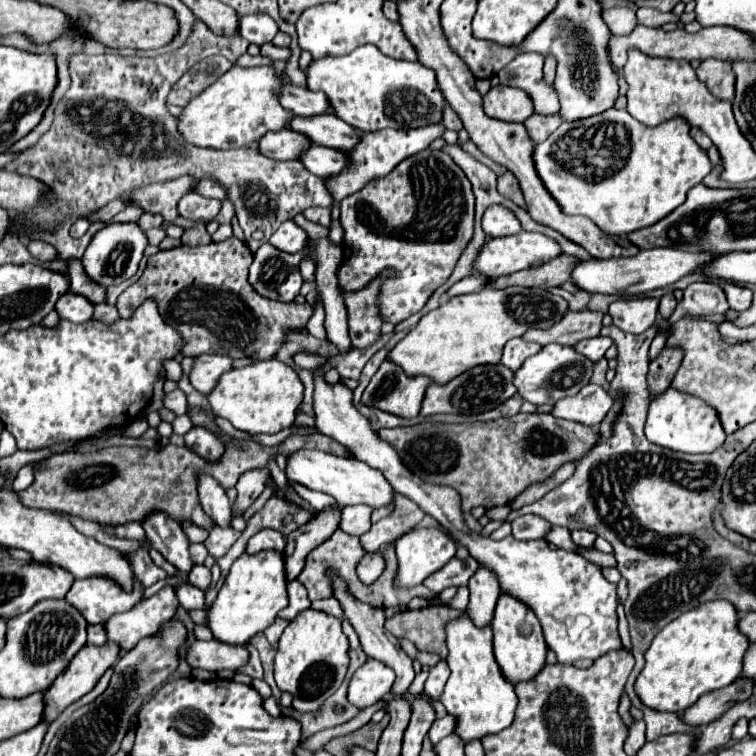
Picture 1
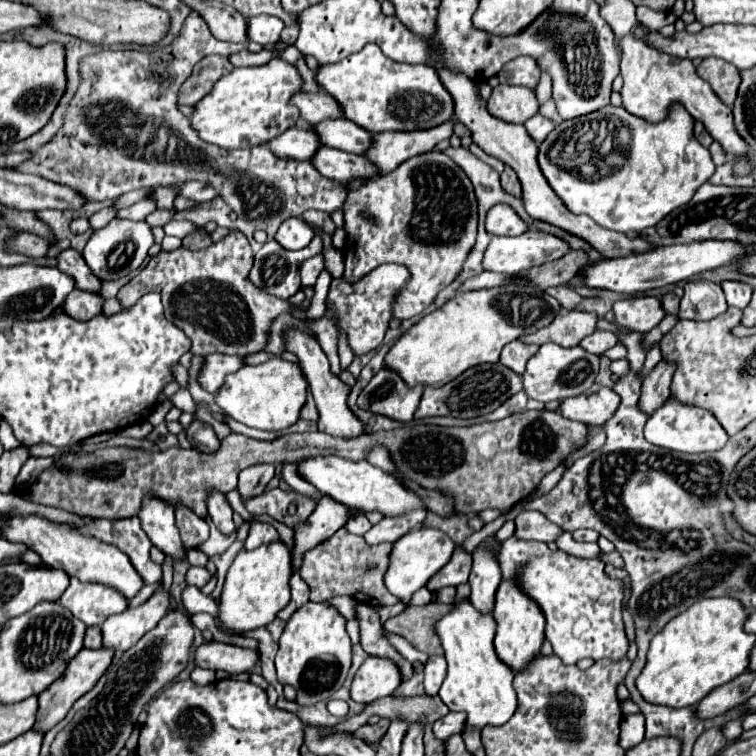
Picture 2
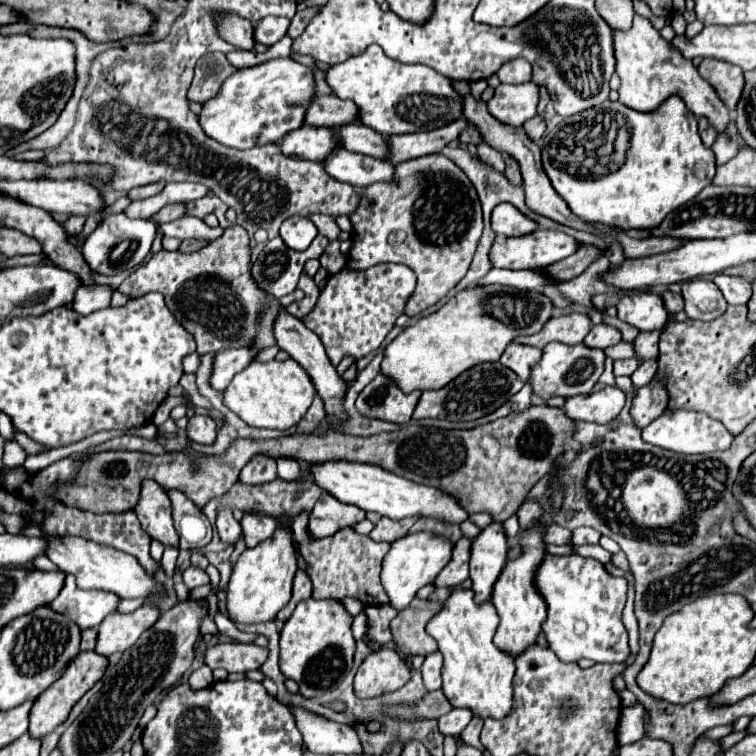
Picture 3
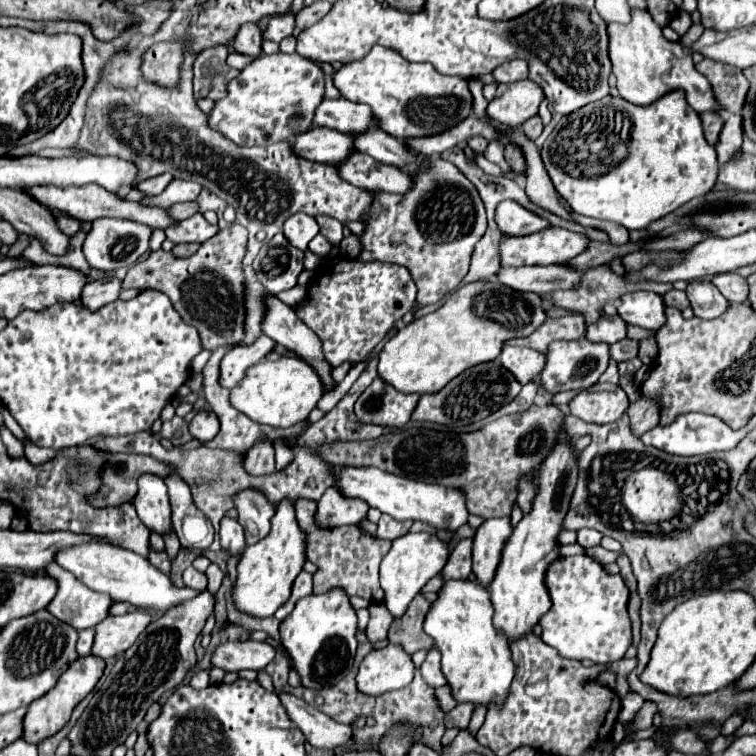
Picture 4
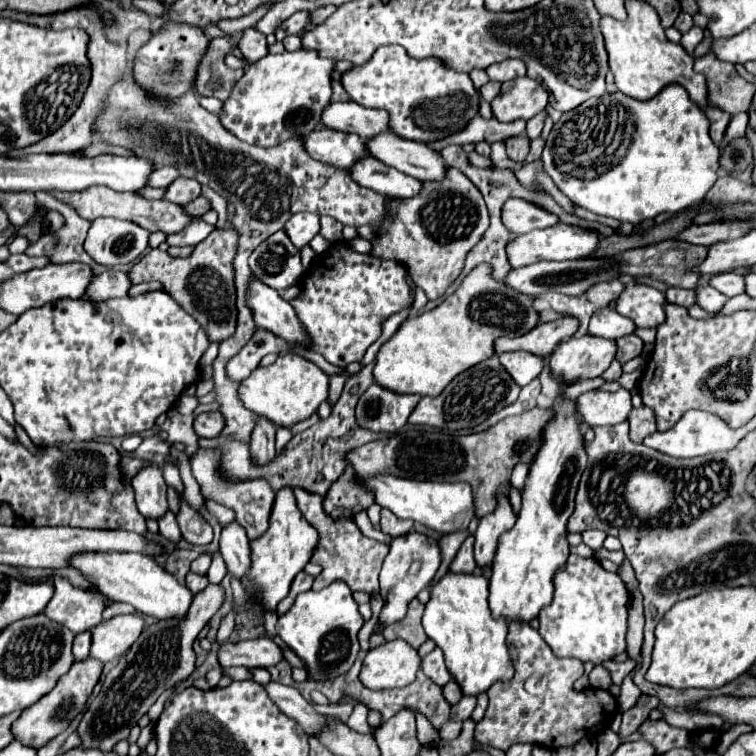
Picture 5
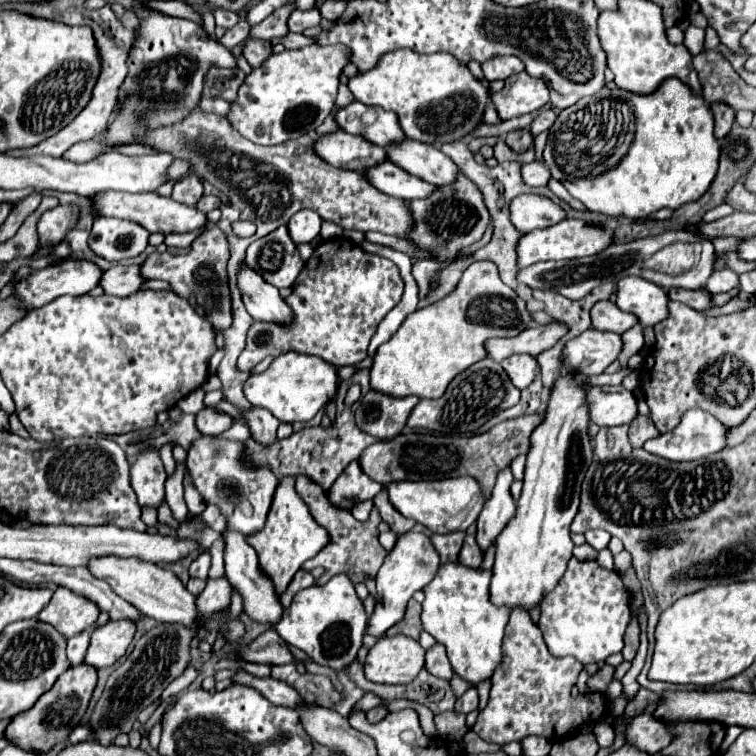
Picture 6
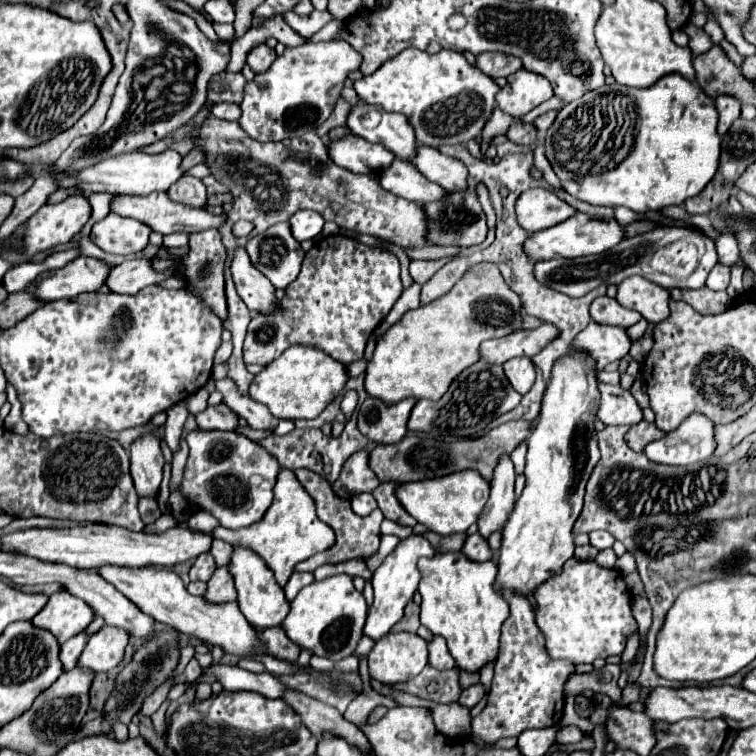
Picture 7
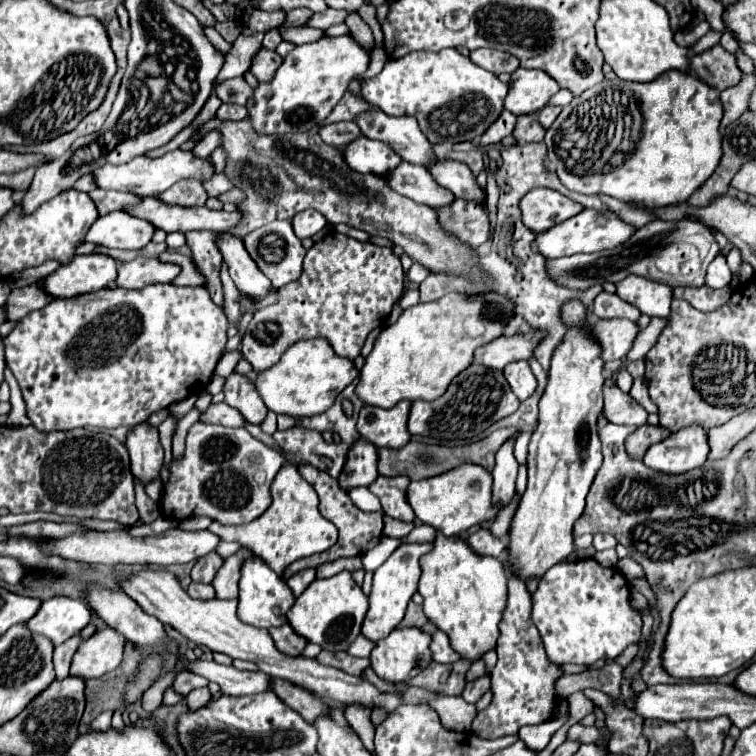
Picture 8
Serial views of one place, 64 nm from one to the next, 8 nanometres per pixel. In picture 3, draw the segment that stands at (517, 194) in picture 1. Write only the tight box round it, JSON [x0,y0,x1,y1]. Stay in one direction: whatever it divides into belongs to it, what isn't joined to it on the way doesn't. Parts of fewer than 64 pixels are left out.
[504,158,522,186]

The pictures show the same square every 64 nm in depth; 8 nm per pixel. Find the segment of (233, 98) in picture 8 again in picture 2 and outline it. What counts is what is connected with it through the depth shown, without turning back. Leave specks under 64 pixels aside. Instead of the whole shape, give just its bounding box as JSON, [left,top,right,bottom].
[178,56,234,106]

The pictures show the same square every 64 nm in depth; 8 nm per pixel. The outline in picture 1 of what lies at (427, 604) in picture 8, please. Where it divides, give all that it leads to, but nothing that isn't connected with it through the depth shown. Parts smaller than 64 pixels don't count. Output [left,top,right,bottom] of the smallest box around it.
[440,614,518,744]

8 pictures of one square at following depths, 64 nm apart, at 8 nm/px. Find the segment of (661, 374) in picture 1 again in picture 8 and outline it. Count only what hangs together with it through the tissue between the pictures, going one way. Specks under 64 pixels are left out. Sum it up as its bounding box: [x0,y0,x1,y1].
[626,424,670,458]

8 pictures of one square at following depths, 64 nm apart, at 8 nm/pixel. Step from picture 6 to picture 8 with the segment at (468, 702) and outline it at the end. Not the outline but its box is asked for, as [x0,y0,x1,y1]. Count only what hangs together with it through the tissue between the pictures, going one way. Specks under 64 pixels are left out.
[462,676,490,704]

